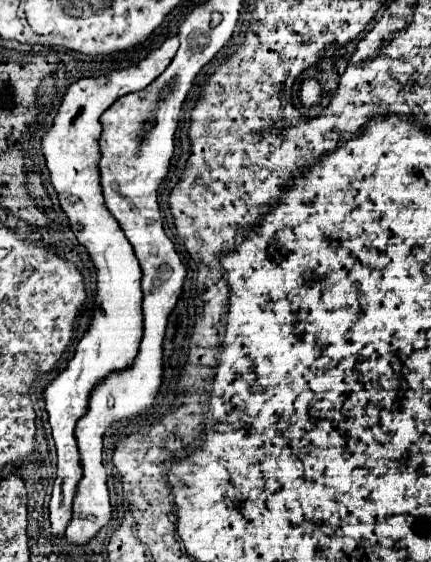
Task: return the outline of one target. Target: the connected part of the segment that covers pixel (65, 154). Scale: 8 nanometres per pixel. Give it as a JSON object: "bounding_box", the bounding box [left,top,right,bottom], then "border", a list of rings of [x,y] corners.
{"bounding_box":[41,39,179,535],"border":[[[167,39],[159,49],[151,51],[143,61],[133,67],[113,71],[95,79],[79,79],[65,91],[51,129],[41,137],[43,155],[51,175],[51,185],[57,191],[59,205],[65,211],[71,231],[77,241],[87,249],[89,259],[97,271],[97,297],[91,323],[77,343],[73,359],[67,367],[45,387],[43,399],[49,413],[49,425],[57,445],[57,477],[53,485],[53,497],[49,503],[51,525],[55,535],[63,535],[71,519],[73,491],[77,491],[77,479],[81,479],[77,441],[73,439],[73,427],[85,413],[89,391],[109,373],[127,367],[141,343],[143,335],[143,313],[141,313],[141,267],[133,255],[133,247],[125,239],[121,227],[109,213],[103,201],[101,177],[99,177],[99,119],[121,95],[133,93],[135,89],[147,87],[155,81],[171,63],[179,49],[179,39]]]}

